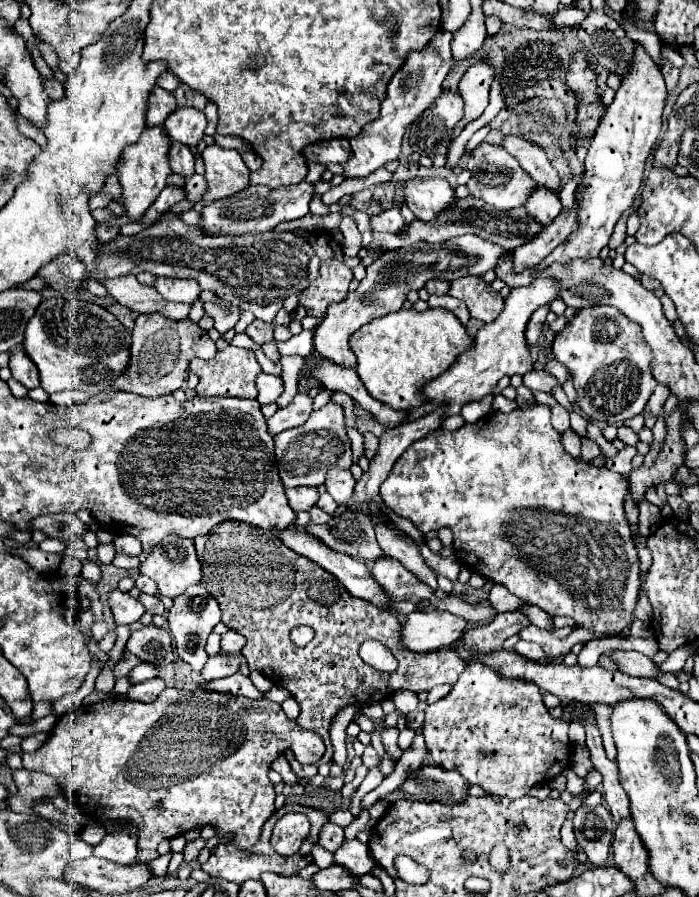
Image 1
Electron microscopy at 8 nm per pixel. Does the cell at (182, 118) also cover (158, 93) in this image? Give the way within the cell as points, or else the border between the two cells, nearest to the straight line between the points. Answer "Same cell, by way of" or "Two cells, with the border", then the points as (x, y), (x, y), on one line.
Two cells, with the border (163, 125), (166, 121), (166, 118), (168, 118), (168, 116), (170, 116), (172, 112), (175, 112), (179, 107)

